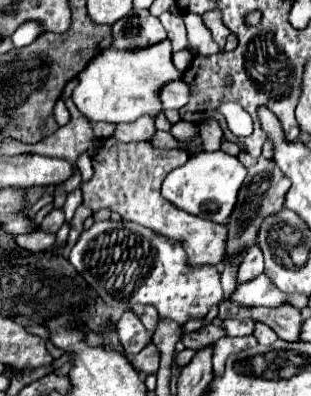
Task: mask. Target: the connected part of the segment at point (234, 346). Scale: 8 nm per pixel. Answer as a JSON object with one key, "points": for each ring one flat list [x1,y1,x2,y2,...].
{"points":[[244,336,244,338,220,338,216,344,214,344,214,374,222,374,224,372,224,362,228,356,232,354,238,354,242,350,248,350,248,348,254,348,258,342,254,336]]}

